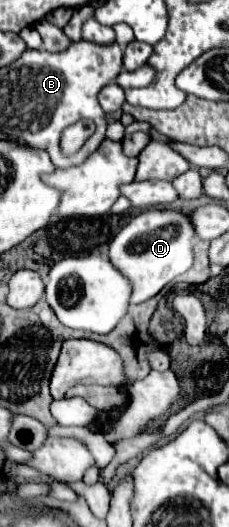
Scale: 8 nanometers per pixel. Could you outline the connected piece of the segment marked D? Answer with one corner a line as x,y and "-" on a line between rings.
151,210
131,220
109,248
111,264
131,282
131,304
141,304
161,292
173,278
187,272
193,264
193,246
197,238
189,218
177,210

